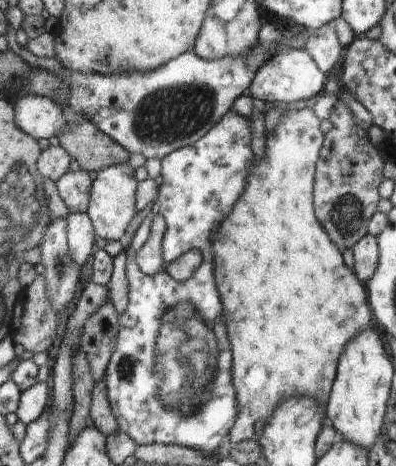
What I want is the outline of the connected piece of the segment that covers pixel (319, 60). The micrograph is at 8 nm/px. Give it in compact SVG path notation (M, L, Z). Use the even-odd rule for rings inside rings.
M340 18L326 23L321 29L309 31L305 46L316 66L327 76L340 61L345 47L338 41L336 23Z

